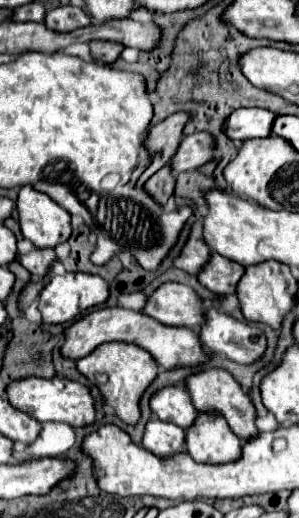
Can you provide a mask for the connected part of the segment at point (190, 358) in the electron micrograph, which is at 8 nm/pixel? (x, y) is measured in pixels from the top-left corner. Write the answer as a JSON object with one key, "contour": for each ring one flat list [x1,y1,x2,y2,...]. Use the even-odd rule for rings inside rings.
{"contour":[[101,308,101,310,89,312,81,320,73,322,73,326,69,326,65,330,65,342,61,346,61,354,65,358,81,360,81,358,89,356,97,346,101,346,105,342,115,342,115,340,137,344,137,346,145,348,147,352,151,352,151,356,157,360,157,364,163,370,201,366,209,360,209,354,203,350,203,344,193,330,165,326,151,316,147,316,143,312,129,310,129,308]]}

